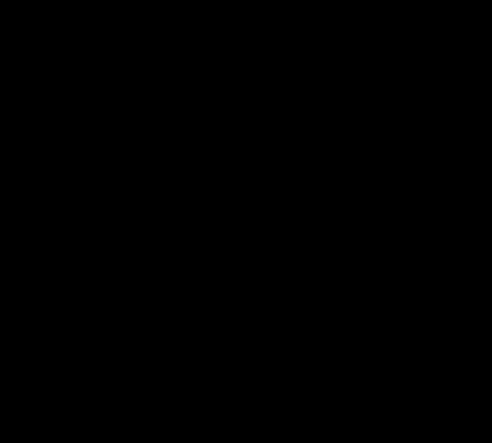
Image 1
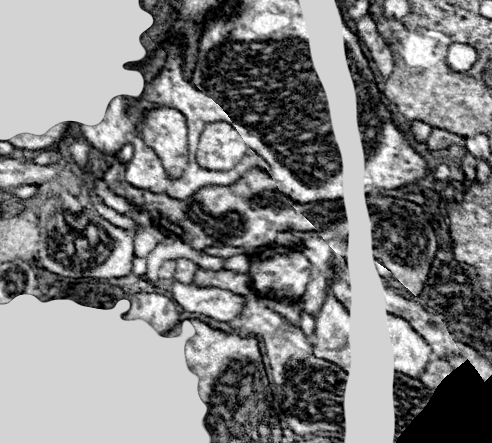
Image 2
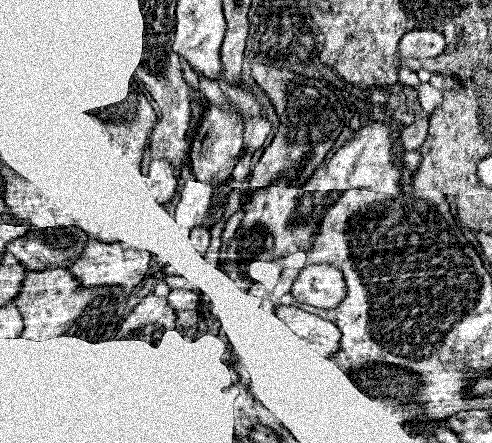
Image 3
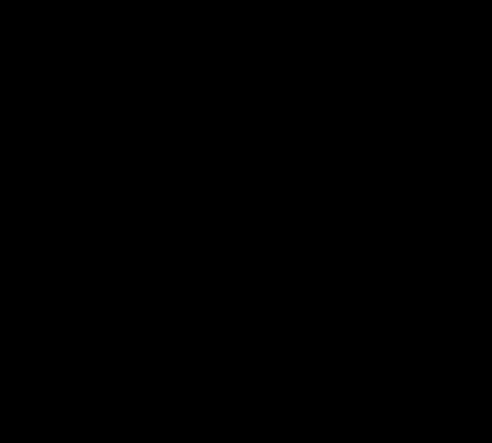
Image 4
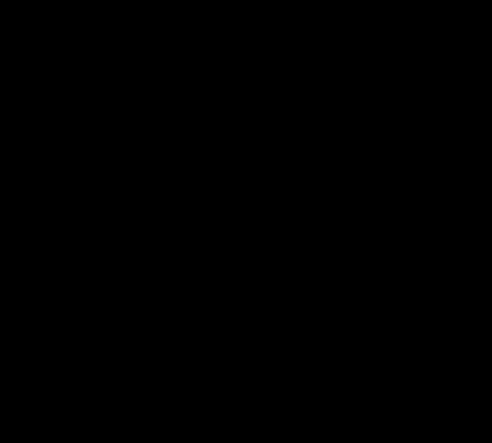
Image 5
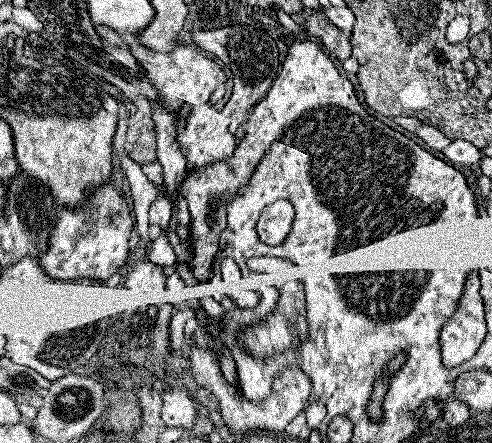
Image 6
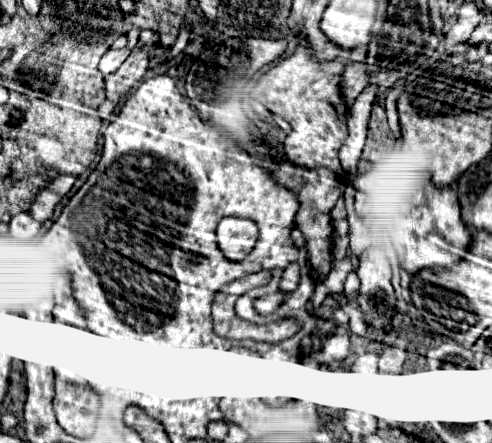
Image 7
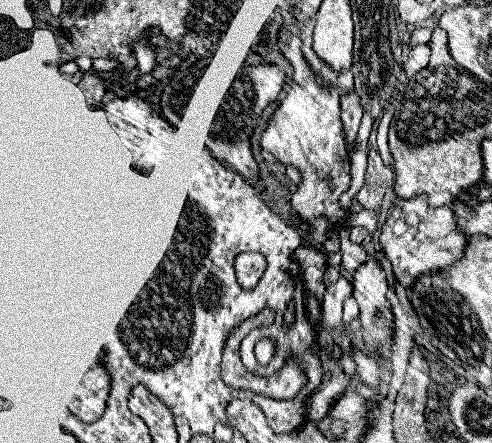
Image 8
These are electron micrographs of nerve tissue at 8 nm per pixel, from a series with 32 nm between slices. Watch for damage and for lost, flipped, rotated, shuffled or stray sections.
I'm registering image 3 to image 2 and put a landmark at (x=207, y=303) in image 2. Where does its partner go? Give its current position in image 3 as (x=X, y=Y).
(x=192, y=199)

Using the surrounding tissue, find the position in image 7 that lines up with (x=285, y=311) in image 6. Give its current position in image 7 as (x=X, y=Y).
(x=232, y=319)

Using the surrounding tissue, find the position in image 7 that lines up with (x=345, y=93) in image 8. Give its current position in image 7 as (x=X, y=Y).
(x=354, y=61)

